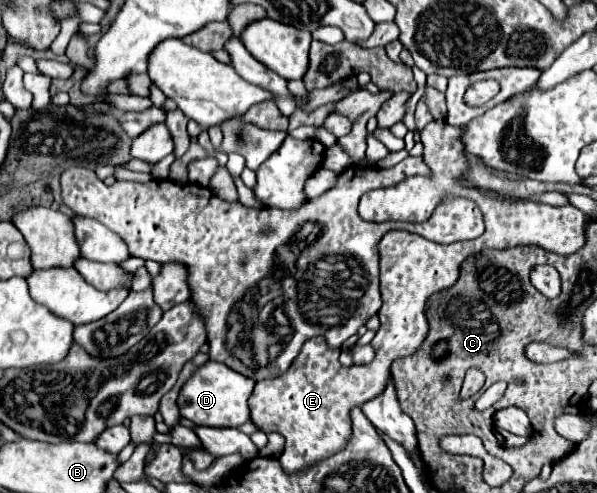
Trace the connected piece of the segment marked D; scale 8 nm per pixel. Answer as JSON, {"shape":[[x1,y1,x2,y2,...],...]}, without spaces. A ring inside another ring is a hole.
{"shape":[[208,361,200,365,192,377,182,385,178,395,178,409,180,415,196,425,208,425,208,427,238,427,246,421,250,421,248,411,248,397,254,389,254,381,232,371,230,367]]}

